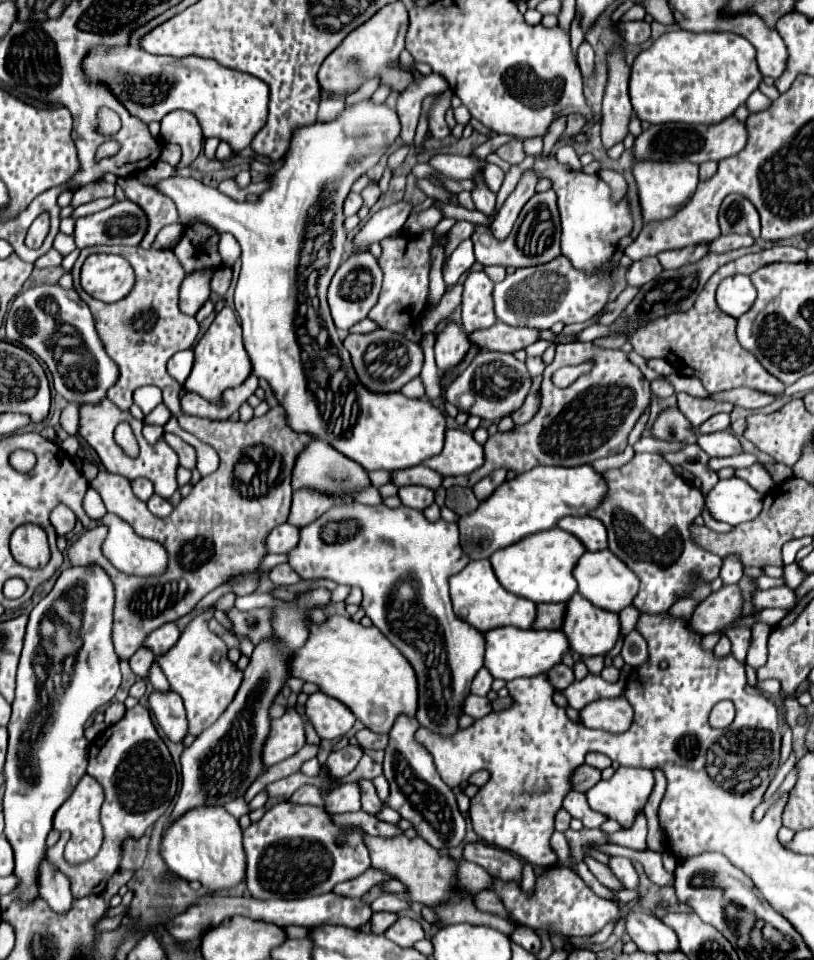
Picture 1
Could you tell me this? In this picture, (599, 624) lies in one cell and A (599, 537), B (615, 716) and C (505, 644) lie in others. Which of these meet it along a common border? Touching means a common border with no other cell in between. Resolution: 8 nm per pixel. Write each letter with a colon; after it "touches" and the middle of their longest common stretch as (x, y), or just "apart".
A: apart
B: apart
C: touches (566, 638)

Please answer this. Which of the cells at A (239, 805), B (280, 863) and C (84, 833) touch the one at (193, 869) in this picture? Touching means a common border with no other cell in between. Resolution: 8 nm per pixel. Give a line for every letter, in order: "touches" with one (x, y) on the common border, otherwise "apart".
A: touches (230, 813)
B: touches (244, 854)
C: apart

